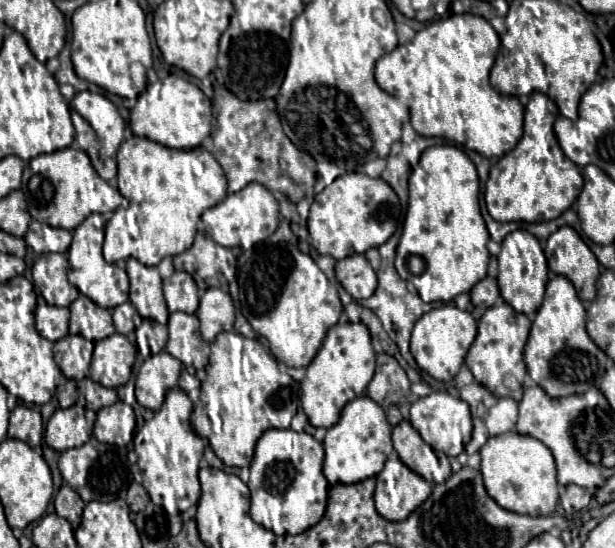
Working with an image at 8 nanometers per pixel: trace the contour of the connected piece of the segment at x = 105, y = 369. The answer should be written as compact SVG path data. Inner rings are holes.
M121 333L107 337L107 341L97 341L90 362L89 377L109 389L121 387L131 377L135 355L137 349Z

